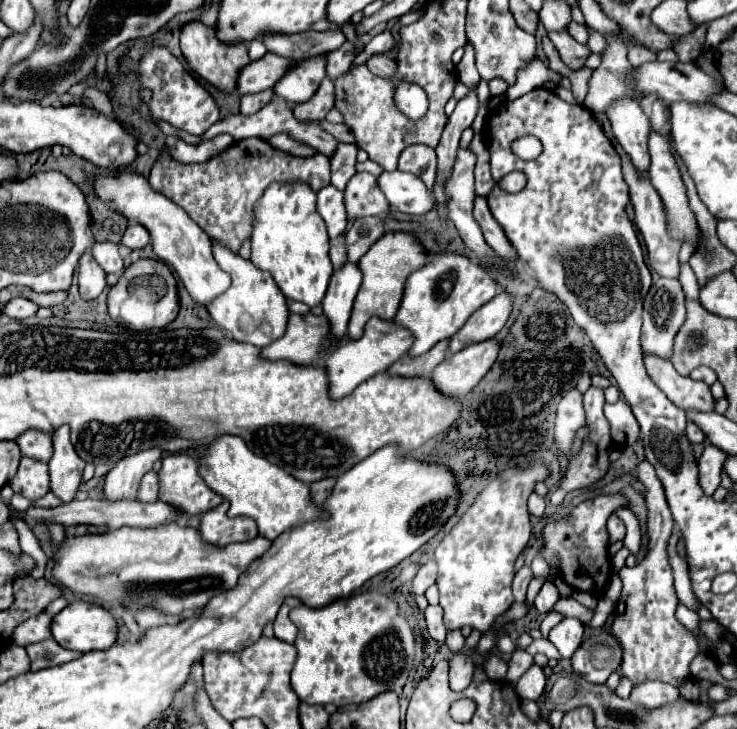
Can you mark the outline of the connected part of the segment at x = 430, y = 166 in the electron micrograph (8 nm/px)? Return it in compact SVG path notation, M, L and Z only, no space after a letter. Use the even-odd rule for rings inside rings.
M413 144L404 148L404 152L400 154L398 170L416 174L432 190L434 176L436 176L436 152L434 152L434 148L424 144Z

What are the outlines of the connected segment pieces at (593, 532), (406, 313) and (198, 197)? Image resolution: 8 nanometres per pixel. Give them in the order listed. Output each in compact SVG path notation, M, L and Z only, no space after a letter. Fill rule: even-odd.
M600 494L574 508L572 516L558 522L546 522L544 528L544 556L548 562L558 562L562 578L576 590L600 594L610 578L610 556L608 556L608 532L606 520L618 508L628 508L624 494Z
M430 254L430 260L424 268L412 272L404 284L402 302L394 316L394 322L412 332L414 344L408 350L410 358L416 358L428 352L436 342L448 340L454 336L464 322L498 292L496 282L490 274L468 260L462 254Z
M258 138L240 140L238 144L232 144L228 150L224 150L222 156L216 156L204 164L180 164L168 156L162 156L152 166L152 172L148 178L150 186L156 192L164 194L174 204L184 208L186 214L194 222L198 222L198 226L202 226L202 230L210 238L220 240L224 246L228 246L234 252L238 252L242 242L252 234L252 206L264 194L268 184L272 184L272 182L296 182L296 180L310 184L312 190L316 190L316 192L322 190L326 184L330 184L330 160L324 154L314 154L310 158L298 158L298 156L286 154L282 150L276 150L266 140L258 140Z

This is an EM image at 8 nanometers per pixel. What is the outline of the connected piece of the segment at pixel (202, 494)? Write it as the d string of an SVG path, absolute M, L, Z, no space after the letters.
M168 454L158 472L158 500L174 506L184 516L198 516L222 502L222 496L210 492L198 474L198 460L188 454Z

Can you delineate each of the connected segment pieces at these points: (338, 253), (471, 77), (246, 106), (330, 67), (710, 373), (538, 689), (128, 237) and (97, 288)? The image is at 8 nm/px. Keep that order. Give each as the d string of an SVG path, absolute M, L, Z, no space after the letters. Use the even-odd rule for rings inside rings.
M334 244L330 248L330 258L332 258L332 264L334 268L342 268L342 264L346 264L346 250L344 250L344 244Z
M466 44L464 50L466 50L464 58L462 58L460 64L456 66L456 70L458 70L458 80L460 80L466 88L476 88L476 86L480 84L480 76L478 76L478 70L476 70L476 66L474 66L474 50L472 50L470 44Z
M264 90L264 92L258 92L258 94L244 94L242 100L240 100L240 112L244 116L254 114L262 106L266 106L272 100L272 96L274 96L274 90Z
M344 42L338 50L328 52L326 54L326 74L330 80L336 80L338 76L342 76L350 64L354 60L354 52L352 52L352 44Z
M700 366L700 368L696 368L696 370L690 374L690 378L694 378L694 380L702 380L702 382L706 382L708 386L712 386L712 384L716 382L716 374L714 374L714 370L708 368L708 366Z
M532 664L518 680L520 698L528 698L528 700L536 702L544 694L544 688L546 688L546 676L538 664Z
M130 224L122 236L122 244L130 250L140 250L150 242L150 234L140 224Z
M86 252L80 258L78 286L80 286L80 296L84 300L98 298L100 292L106 288L106 272L100 268L100 264L94 260L94 256L90 252Z

